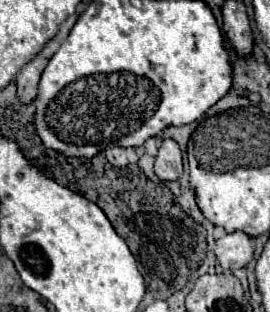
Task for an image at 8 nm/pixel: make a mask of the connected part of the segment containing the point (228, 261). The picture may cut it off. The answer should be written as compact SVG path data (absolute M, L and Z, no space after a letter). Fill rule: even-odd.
M243 232L225 234L215 242L215 256L225 270L239 270L247 266L253 258L251 238L245 236Z

